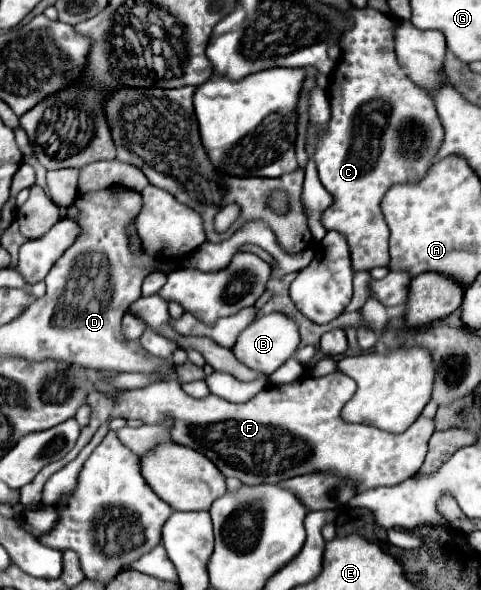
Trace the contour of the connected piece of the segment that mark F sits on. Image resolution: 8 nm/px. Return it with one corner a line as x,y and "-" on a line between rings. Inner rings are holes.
338,372
328,374
328,378
300,378
292,384
270,386
244,404
230,404
214,394
196,400
180,388
180,382
154,382
138,390
120,390
116,396
108,396
94,388
84,402
92,408
90,422
82,428
76,446
66,458
44,466
32,484
20,490
20,502
26,506
40,504
42,486
48,476
74,460
84,444
90,442
98,426
108,418
136,418
144,424
172,420
174,426
170,434
176,444
200,450
200,454
208,456
226,478
234,476
246,486
274,484
312,472
332,472
334,476
352,482
356,494
360,494
370,488
392,486
416,474
426,458
428,440
434,434
434,420
420,416
404,434
346,424
340,418
340,408
354,392
356,382

